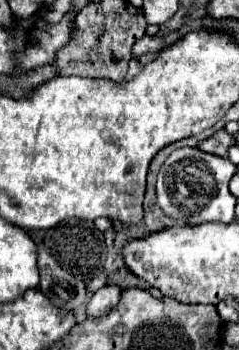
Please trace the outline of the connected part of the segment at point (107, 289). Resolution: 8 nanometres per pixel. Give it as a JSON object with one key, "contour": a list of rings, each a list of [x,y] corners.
{"contour":[[[105,285],[99,291],[95,291],[87,305],[87,319],[107,315],[119,303],[119,297],[121,297],[121,289],[117,285]]]}

